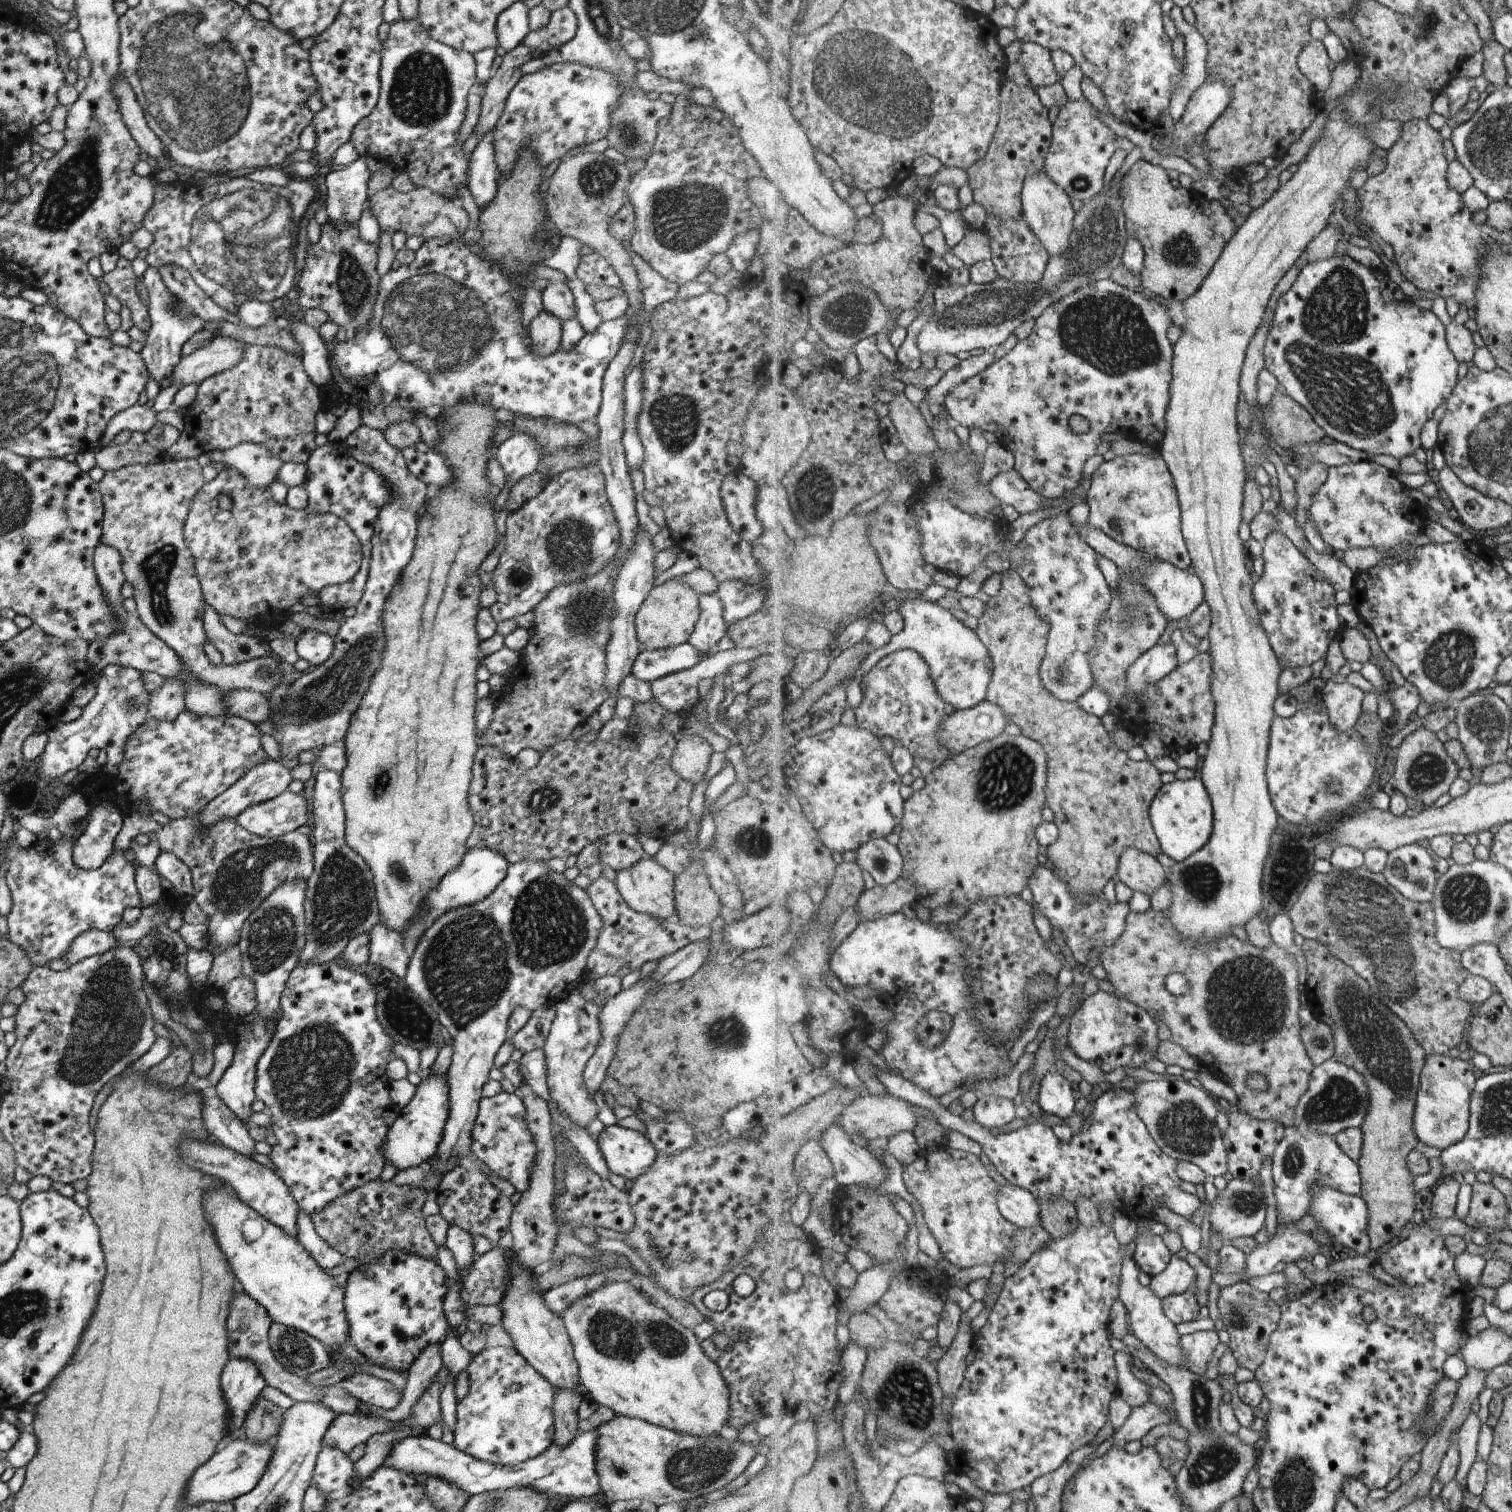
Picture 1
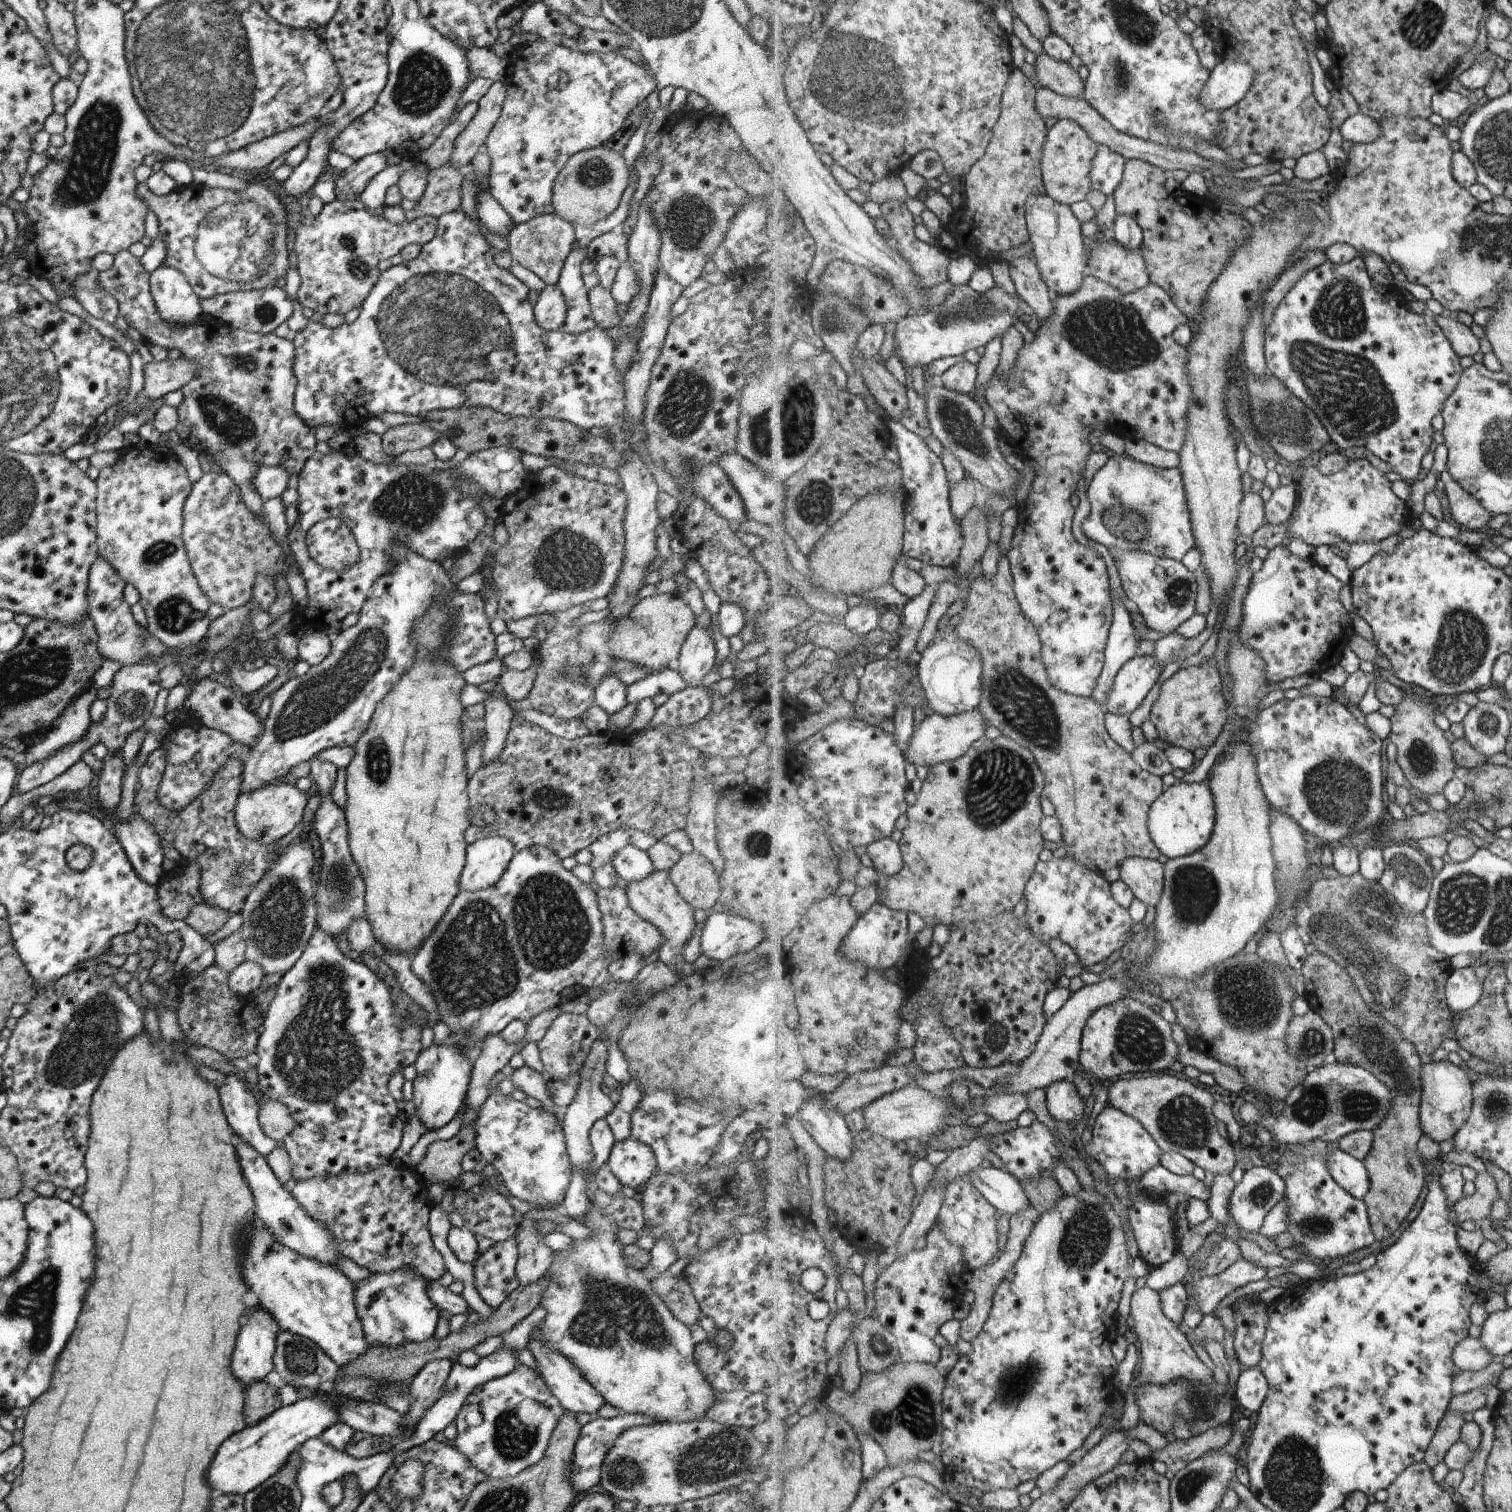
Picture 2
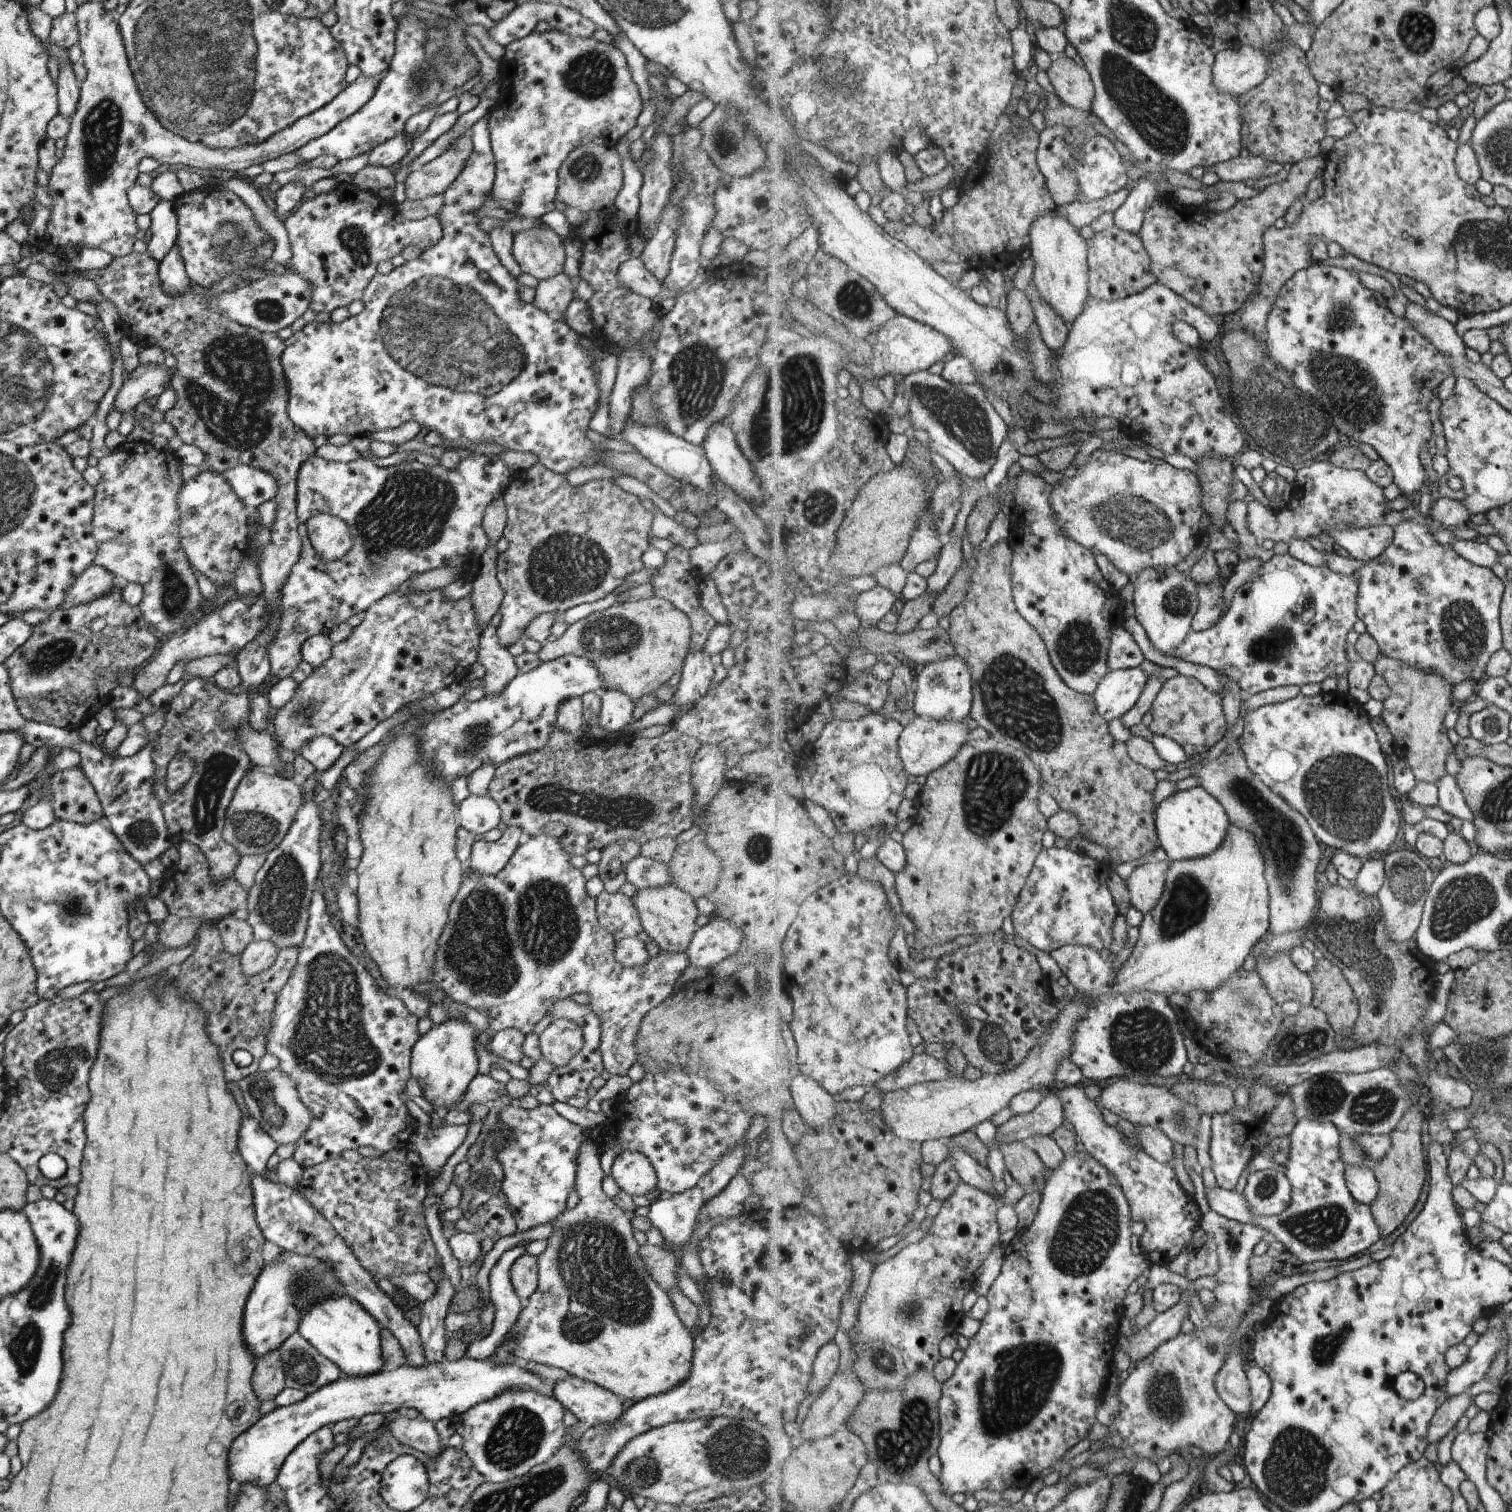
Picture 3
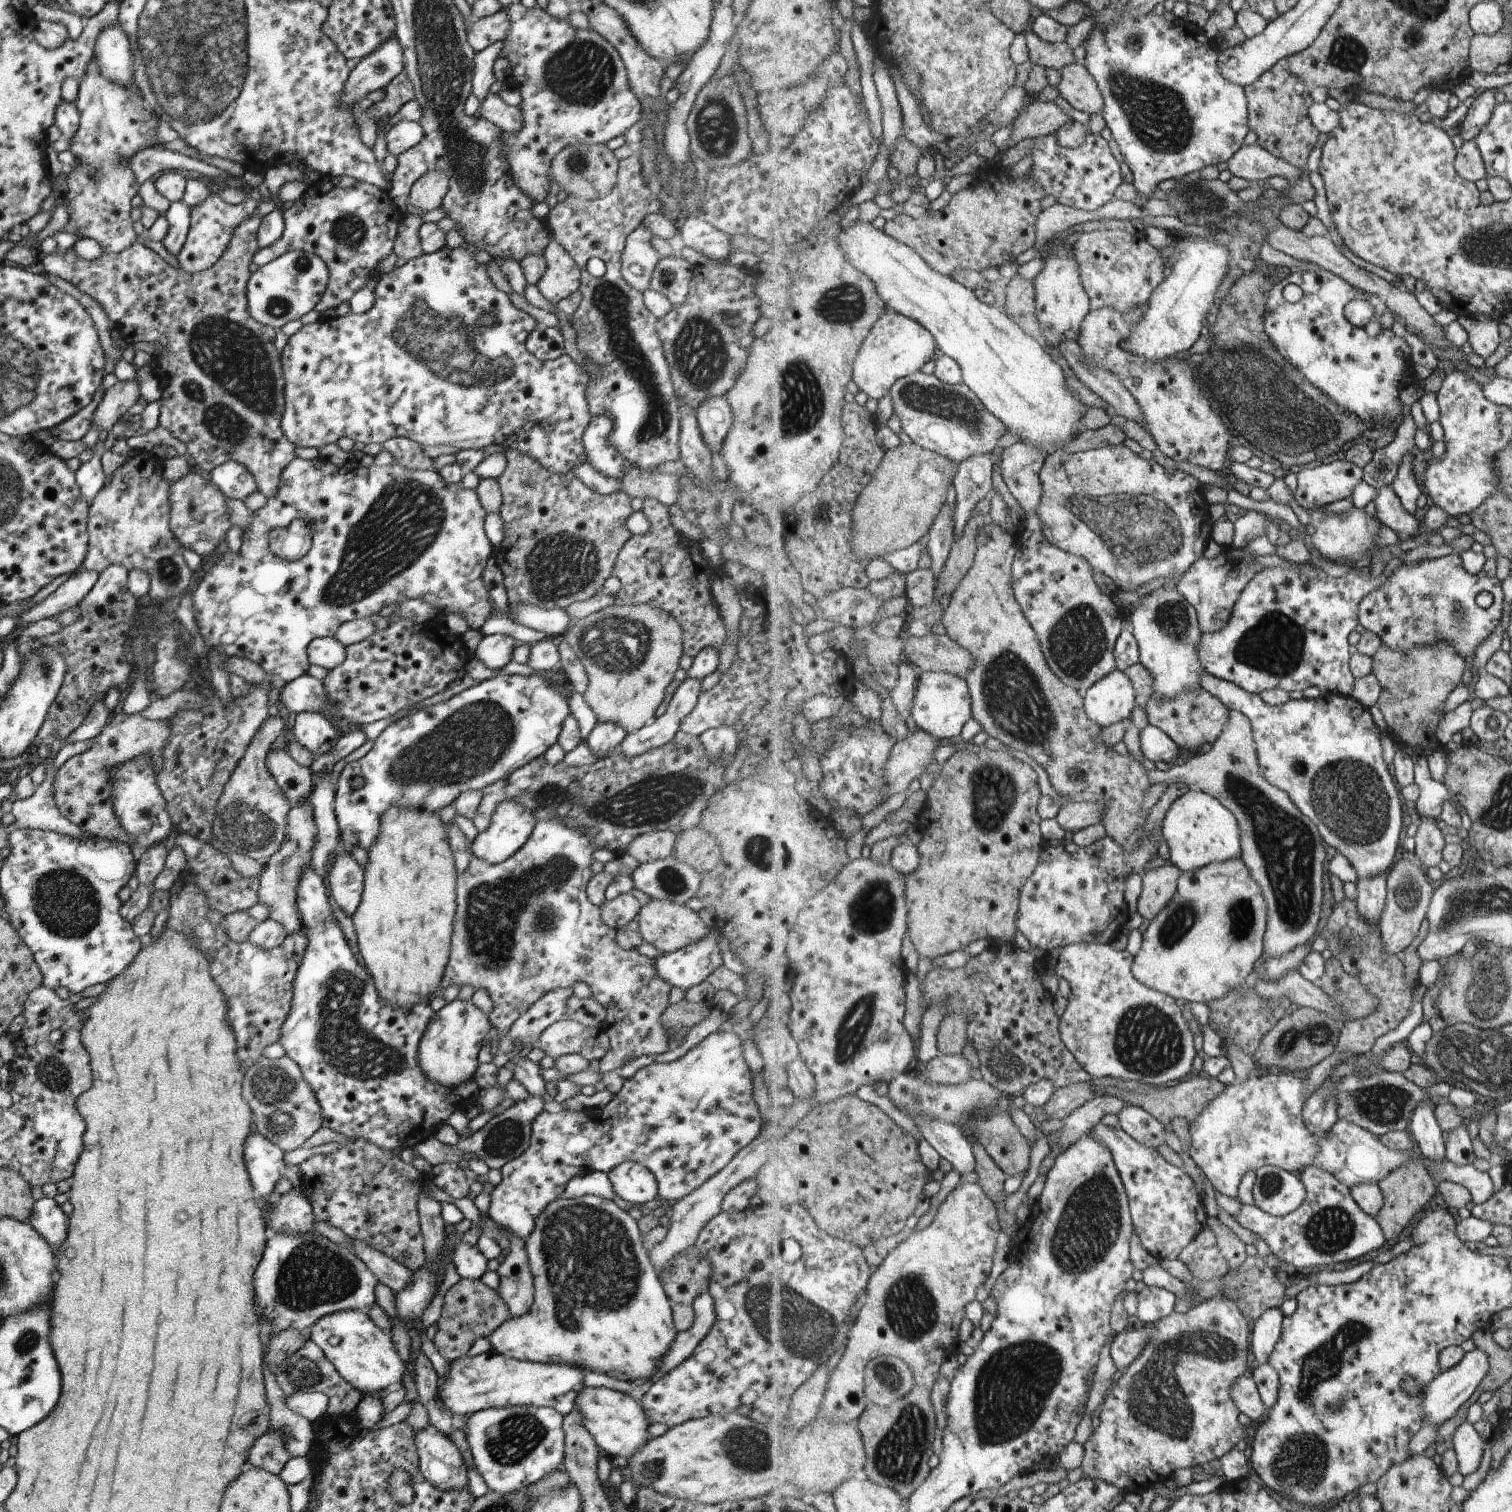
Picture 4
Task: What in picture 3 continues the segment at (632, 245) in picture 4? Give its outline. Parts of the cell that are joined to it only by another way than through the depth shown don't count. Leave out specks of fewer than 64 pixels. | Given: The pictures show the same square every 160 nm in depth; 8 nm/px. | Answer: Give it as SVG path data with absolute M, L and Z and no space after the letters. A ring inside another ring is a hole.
M639 257L624 260L616 270L616 279L627 290L646 299L652 299L660 292L657 279L643 266Z

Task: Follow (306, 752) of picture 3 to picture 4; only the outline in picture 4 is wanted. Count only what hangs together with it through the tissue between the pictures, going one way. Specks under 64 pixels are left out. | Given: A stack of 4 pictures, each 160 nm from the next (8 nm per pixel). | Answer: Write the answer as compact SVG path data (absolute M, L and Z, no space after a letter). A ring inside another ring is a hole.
M310 709L299 711L294 716L291 738L297 740L303 748L307 748L312 756L325 755L327 750L333 749L338 740L337 732L327 718Z

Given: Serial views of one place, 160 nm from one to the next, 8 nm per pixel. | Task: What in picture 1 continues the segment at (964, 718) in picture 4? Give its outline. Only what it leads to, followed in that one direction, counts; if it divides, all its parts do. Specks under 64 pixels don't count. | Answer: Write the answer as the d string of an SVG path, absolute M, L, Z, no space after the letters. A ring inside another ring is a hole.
M922 597L895 601L898 604L897 612L903 616L903 630L899 634L892 634L891 640L885 646L873 650L863 658L849 682L847 705L856 709L861 704L863 675L883 657L898 649L914 649L916 652L920 652L920 655L930 664L935 684L941 696L955 708L968 709L987 699L995 663L990 650L979 638L977 631L965 626L961 620L955 618L951 609L941 606L939 603L923 600Z

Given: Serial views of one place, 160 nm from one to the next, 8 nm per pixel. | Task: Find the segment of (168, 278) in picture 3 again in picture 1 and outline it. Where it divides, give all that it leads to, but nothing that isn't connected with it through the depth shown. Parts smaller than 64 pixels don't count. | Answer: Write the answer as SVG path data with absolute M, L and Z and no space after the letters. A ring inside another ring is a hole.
M148 267L143 275L140 277L140 282L147 293L147 308L149 318L149 330L147 330L147 338L144 341L143 348L139 352L141 360L148 376L153 378L159 385L159 389L167 388L169 384L169 376L173 372L173 366L179 362L180 351L183 344L195 334L201 332L201 328L205 326L205 322L195 314L187 314L187 316L179 316L175 306L177 306L178 299L173 296L172 290L163 284L158 270L153 267Z

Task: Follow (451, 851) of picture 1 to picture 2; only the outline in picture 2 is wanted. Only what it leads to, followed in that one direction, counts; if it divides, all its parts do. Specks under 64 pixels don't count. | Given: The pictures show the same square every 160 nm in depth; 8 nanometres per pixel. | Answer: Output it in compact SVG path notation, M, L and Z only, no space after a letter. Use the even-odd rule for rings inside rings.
M431 603L426 611L414 620L414 625L409 633L409 638L414 645L414 653L409 667L402 670L402 674L391 685L391 688L384 694L371 714L366 729L354 742L354 753L349 764L346 766L345 777L345 804L344 819L347 825L347 840L350 857L358 866L361 878L365 885L364 912L367 922L370 924L372 935L376 944L385 947L388 951L397 951L406 955L409 948L418 949L422 940L432 932L437 921L443 916L453 897L458 893L458 878L464 865L464 854L466 842L464 839L465 829L470 825L468 815L470 804L466 791L466 784L469 780L464 757L464 742L462 741L462 722L466 707L460 701L460 694L467 684L463 679L461 671L458 671L449 661L444 661L440 653L444 648L444 635L448 632L446 623L452 620L450 612L441 603Z

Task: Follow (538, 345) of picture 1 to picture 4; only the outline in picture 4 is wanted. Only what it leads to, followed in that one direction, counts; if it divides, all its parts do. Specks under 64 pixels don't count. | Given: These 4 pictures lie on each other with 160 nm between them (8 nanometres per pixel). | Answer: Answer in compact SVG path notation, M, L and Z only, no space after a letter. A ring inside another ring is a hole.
M551 239L543 254L545 270L536 284L537 291L544 300L554 306L578 290L580 271L567 252Z

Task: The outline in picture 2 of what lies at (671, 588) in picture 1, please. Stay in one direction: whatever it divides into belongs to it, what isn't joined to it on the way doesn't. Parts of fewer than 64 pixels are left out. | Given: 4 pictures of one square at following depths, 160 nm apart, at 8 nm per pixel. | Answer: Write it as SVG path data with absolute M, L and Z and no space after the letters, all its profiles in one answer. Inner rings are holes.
M660 593L645 597L626 617L609 623L607 653L604 658L625 659L642 666L648 674L673 666L687 633L694 625L695 615L677 593Z

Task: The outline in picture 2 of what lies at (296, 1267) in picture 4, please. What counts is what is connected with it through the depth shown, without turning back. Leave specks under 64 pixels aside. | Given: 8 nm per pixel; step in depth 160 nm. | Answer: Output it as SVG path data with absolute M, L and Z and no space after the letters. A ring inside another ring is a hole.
M258 1303L249 1307L249 1310L245 1310L247 1314L247 1322L241 1326L239 1334L237 1334L237 1340L235 1340L235 1348L233 1348L233 1354L231 1354L231 1362L229 1362L229 1368L231 1368L231 1374L235 1380L239 1380L243 1386L245 1384L251 1384L260 1382L265 1378L267 1372L273 1370L272 1352L274 1349L275 1335L280 1329L274 1318L263 1309Z

